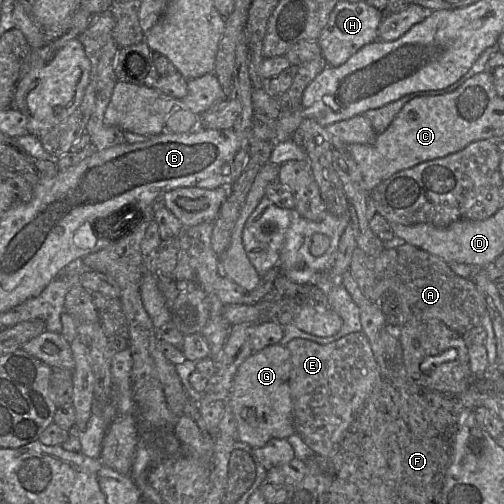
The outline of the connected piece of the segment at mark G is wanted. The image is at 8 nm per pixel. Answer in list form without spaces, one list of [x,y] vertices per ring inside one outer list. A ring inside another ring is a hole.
[[[274,344],[254,352],[239,367],[226,404],[237,421],[239,441],[251,448],[295,434],[294,408],[290,394],[291,353],[286,345]]]

